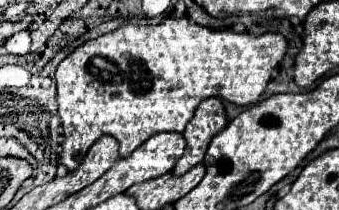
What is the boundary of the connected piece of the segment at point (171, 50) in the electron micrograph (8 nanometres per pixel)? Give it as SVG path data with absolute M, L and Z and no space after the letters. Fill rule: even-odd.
M166 18L158 26L126 24L110 34L86 42L66 56L56 68L58 116L64 128L60 162L68 170L76 170L88 148L104 134L118 140L122 158L130 156L142 142L158 132L184 132L184 126L194 116L196 106L212 96L244 108L256 104L270 82L272 70L282 62L286 46L286 38L280 33L254 36L248 31L212 30L198 26L188 18Z

